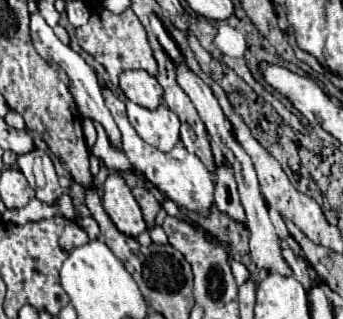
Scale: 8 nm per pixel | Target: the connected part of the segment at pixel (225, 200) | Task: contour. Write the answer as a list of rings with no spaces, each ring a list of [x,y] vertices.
[[[227,166],[215,170],[215,206],[233,220],[245,222],[245,212],[237,194],[237,182]]]

